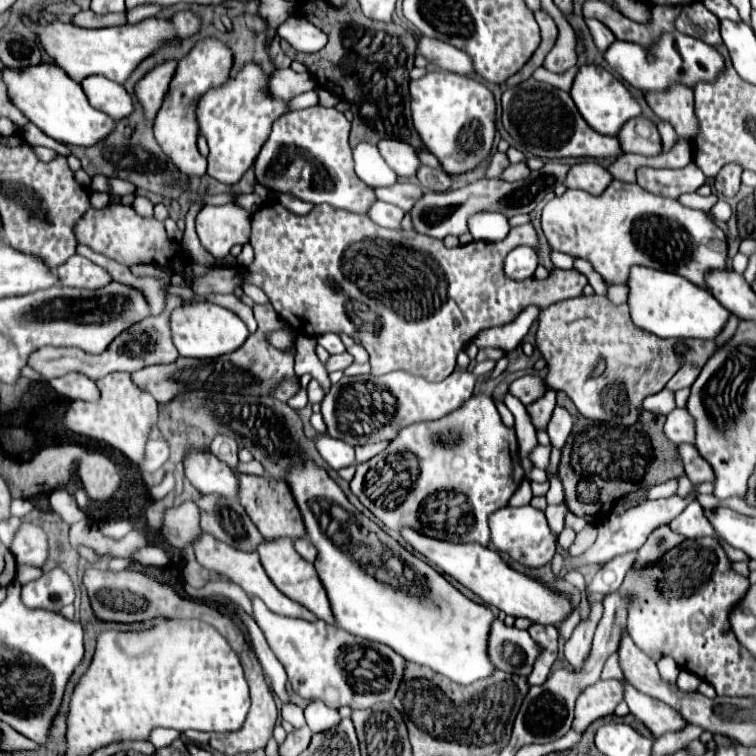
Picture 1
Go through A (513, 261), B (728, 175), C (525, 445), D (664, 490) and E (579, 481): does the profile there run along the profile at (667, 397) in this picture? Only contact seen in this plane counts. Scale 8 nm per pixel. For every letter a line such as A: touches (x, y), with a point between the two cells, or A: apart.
A: apart
B: apart
C: apart
D: apart
E: touches (654, 412)

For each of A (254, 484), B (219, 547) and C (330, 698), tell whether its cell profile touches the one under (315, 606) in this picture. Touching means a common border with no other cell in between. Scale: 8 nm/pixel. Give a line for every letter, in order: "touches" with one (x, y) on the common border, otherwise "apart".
A: touches (279, 537)
B: touches (280, 590)
C: touches (325, 621)

